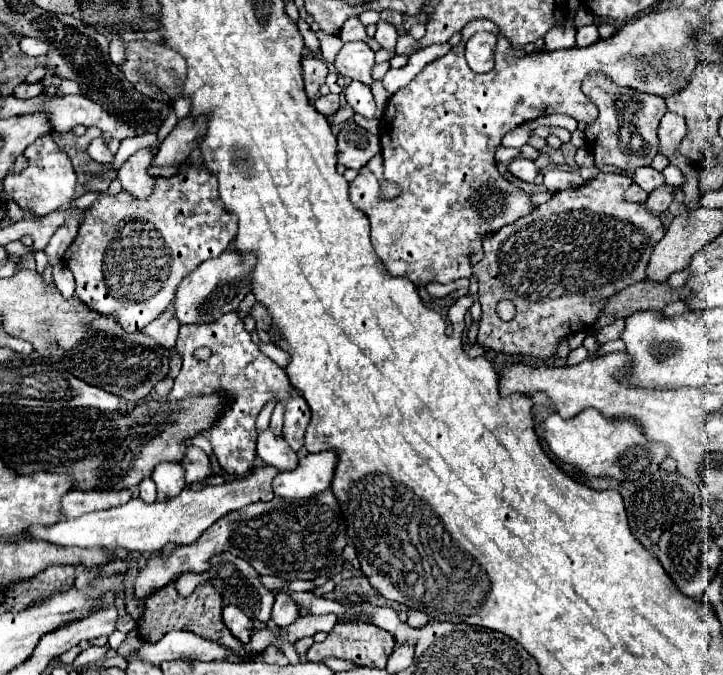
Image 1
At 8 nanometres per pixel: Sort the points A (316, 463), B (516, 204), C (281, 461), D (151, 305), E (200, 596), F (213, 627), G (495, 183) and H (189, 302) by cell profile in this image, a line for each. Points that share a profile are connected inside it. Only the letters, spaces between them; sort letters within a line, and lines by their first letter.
A
B G
C
D
E F
H

